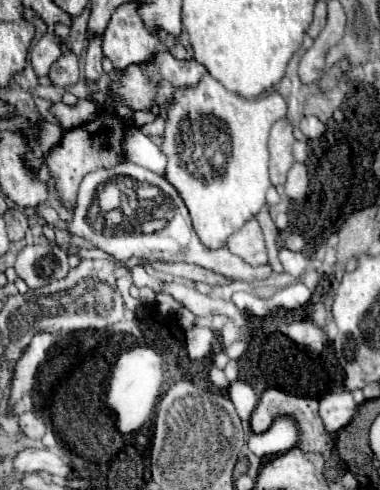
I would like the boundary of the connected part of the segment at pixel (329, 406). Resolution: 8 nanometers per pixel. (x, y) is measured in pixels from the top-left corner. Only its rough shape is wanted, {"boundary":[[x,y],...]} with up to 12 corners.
{"boundary":[[349,391],[319,401],[319,415],[329,433],[351,421],[357,403]]}

